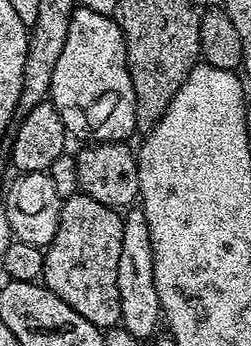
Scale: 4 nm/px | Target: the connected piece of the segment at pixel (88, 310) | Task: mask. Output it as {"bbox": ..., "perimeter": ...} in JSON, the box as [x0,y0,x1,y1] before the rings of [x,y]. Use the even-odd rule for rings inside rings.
{"bbox":[42,194,123,330],"perimeter":[[[82,194],[73,195],[63,200],[63,209],[59,211],[59,225],[57,226],[57,234],[53,238],[53,242],[48,244],[43,257],[43,275],[42,283],[53,294],[57,294],[57,298],[61,298],[61,302],[65,302],[69,306],[73,306],[73,310],[77,310],[77,314],[81,314],[81,318],[85,318],[89,322],[93,322],[100,330],[116,327],[120,323],[119,315],[121,314],[121,302],[117,294],[117,261],[121,258],[121,234],[123,233],[123,216],[118,211],[109,206],[105,206],[101,202],[97,202],[97,198],[89,198]]]}

